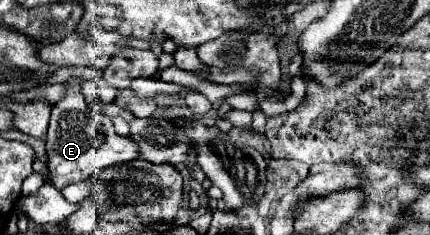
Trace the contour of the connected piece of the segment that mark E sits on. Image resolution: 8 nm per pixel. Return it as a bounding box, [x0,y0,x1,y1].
[46,79,138,191]

